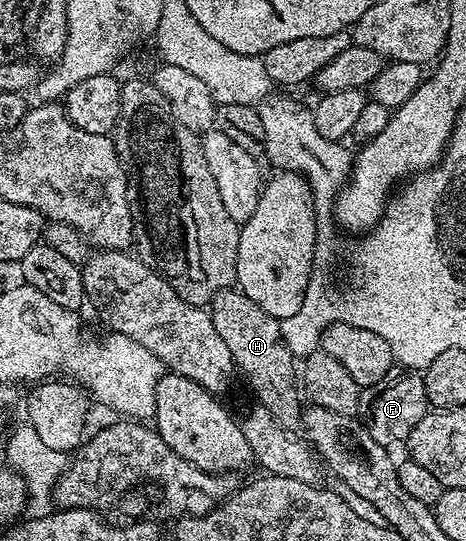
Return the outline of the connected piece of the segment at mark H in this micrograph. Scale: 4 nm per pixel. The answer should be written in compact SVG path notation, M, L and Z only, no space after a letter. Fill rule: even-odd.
M235 287L227 288L218 293L210 301L210 311L212 321L214 322L214 330L218 330L218 334L222 337L222 342L226 342L226 347L230 349L232 361L235 362L242 376L244 372L249 386L256 391L256 396L260 399L257 400L259 407L270 410L270 414L283 428L292 428L299 425L302 420L302 403L300 404L302 392L298 387L298 368L297 365L296 368L292 365L294 363L294 357L282 338L280 321L276 320L270 314L266 314L266 310L262 310L262 306L250 302L250 298L246 298L246 294L237 290Z

